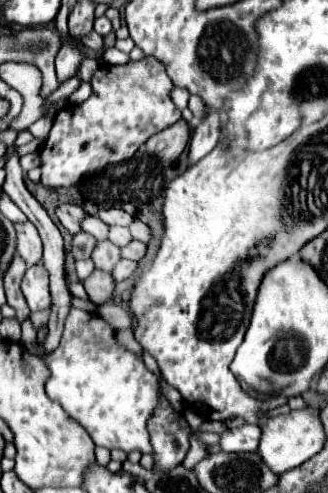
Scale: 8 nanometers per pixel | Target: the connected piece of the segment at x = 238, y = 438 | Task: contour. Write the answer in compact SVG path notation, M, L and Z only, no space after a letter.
M243 424L233 430L225 430L221 434L221 450L223 452L255 452L259 446L261 428L255 424Z

